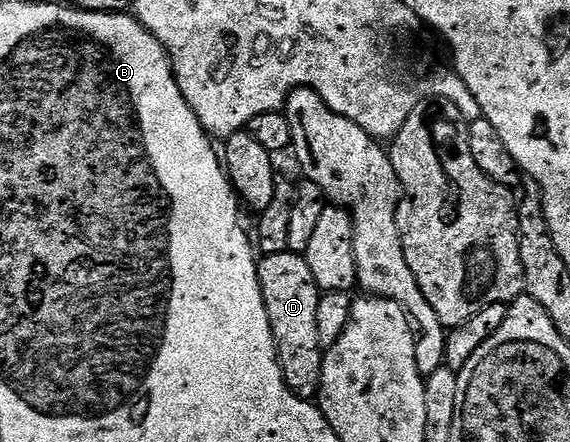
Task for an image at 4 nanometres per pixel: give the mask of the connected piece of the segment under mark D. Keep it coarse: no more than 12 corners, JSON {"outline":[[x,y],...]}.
{"outline":[[305,254],[258,259],[284,381],[313,400],[324,354]]}

